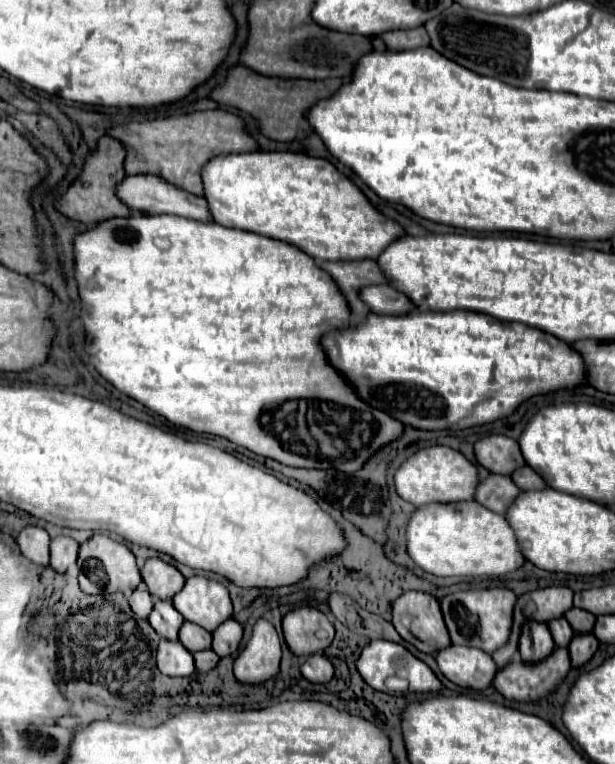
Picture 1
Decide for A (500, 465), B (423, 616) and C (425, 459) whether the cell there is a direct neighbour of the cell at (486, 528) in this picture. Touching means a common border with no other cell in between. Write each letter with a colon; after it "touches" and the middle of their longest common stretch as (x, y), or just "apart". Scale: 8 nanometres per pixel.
A: apart
B: apart
C: touches (446, 502)

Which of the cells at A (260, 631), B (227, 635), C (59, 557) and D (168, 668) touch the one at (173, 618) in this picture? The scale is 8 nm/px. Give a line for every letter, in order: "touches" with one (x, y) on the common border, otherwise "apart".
A: apart
B: apart
C: apart
D: touches (169, 640)

